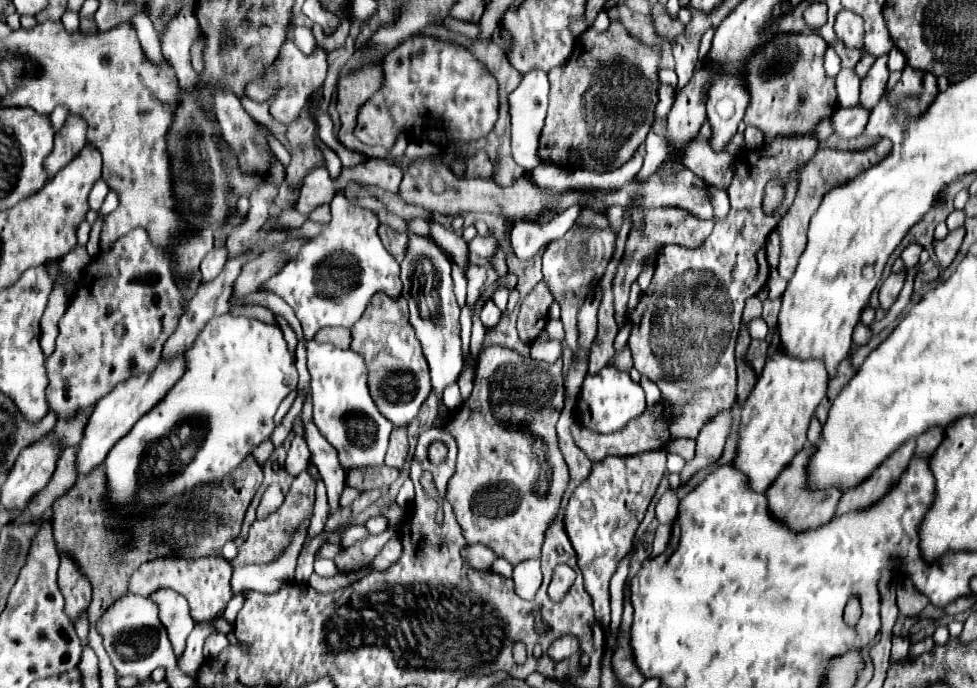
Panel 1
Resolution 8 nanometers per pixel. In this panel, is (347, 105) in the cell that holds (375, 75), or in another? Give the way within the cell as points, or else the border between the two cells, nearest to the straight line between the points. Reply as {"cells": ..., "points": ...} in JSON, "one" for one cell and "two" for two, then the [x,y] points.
{"cells":"one","points":[[356,87]]}

